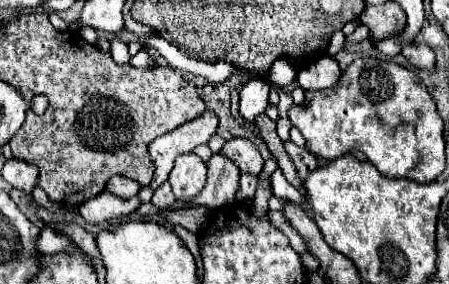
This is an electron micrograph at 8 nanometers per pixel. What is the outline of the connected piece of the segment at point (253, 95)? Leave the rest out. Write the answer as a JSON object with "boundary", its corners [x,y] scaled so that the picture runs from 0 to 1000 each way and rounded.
{"boundary":[[[561,271],[535,320],[535,398],[543,419],[566,426],[597,377],[601,299],[579,271]]]}

